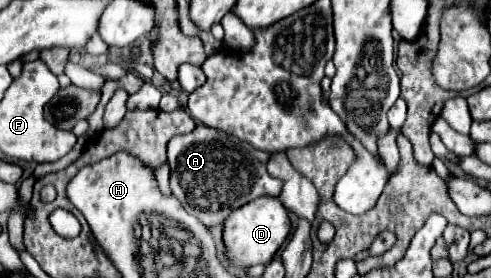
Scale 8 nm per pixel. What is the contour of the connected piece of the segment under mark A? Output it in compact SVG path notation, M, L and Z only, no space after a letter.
M198 124L190 134L174 136L168 142L170 190L188 214L194 214L210 228L222 224L232 210L258 196L280 196L284 182L268 174L268 160L268 152L256 150L248 142L238 142L226 132Z

